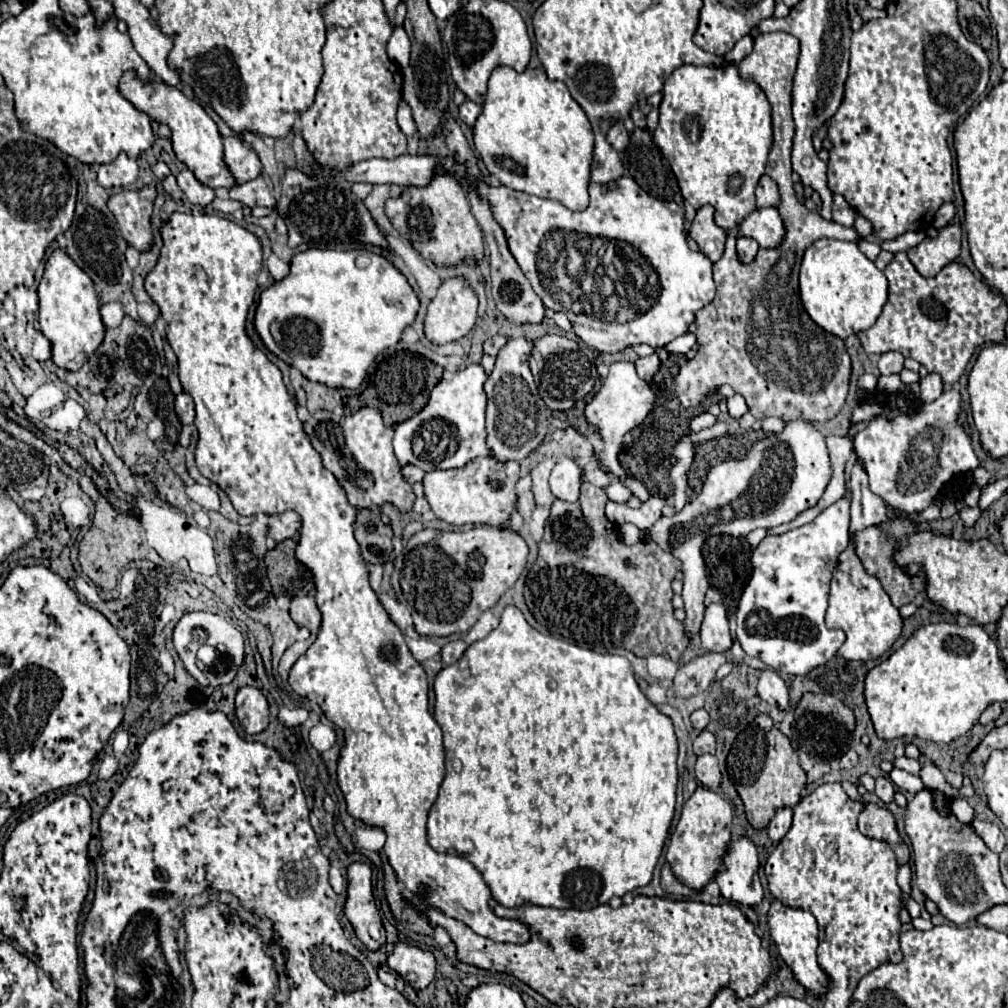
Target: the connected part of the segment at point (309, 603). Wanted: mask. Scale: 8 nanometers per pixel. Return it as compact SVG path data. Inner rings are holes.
M295 596L289 614L297 626L305 626L311 632L317 632L321 626L321 610L317 608L315 596Z

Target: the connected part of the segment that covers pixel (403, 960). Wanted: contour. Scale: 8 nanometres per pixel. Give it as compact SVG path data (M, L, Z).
M397 942L393 952L387 956L387 964L395 970L407 984L421 990L435 978L435 956L429 950L421 950L417 946Z

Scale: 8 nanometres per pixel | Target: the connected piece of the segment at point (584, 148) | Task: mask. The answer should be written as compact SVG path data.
M495 68L481 118L473 128L473 142L491 176L503 186L553 198L569 210L589 206L593 128L567 86L549 80L543 68L527 68L523 74L513 68Z

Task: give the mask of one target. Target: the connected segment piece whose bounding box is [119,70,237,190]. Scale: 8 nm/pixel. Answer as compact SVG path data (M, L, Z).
M133 70L125 72L125 76L121 78L119 90L141 112L149 114L155 122L165 122L171 128L171 142L173 142L175 156L183 164L187 164L187 168L195 174L195 178L201 184L205 184L213 190L237 186L235 176L231 174L229 166L223 160L223 138L221 138L215 122L211 120L211 116L197 102L189 100L179 88L167 86L165 82L157 82L157 80L151 80L149 84L137 82L137 76L135 76Z

